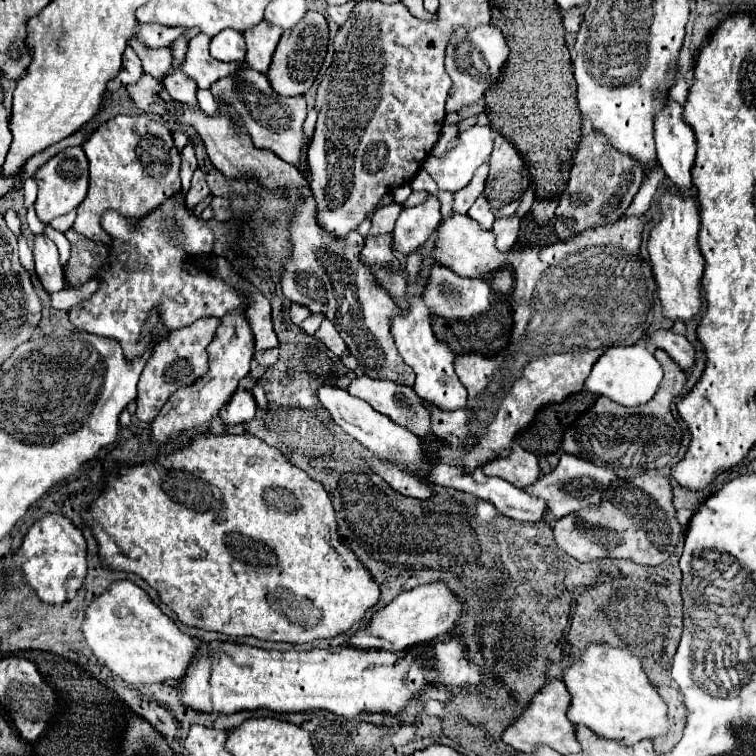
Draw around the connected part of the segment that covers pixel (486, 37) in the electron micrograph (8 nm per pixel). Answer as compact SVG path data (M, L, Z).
M479 25L475 29L457 27L445 49L445 69L453 81L449 97L447 97L447 113L455 113L465 105L473 105L477 99L483 99L485 91L497 81L497 73L501 73L501 65L507 61L507 43L503 35L493 25Z

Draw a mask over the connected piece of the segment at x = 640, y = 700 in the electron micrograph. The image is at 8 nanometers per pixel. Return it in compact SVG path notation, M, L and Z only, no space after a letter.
M589 643L583 655L579 657L579 661L563 671L563 683L571 693L567 719L575 725L585 725L601 737L615 737L617 741L625 741L625 743L641 741L645 737L653 739L667 731L667 705L659 697L657 689L649 683L641 667L641 661L627 647L609 647L609 645Z

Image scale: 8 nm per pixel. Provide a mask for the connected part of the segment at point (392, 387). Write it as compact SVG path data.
M361 375L361 377L355 377L349 383L347 391L353 397L359 397L359 399L367 401L375 411L391 417L391 421L397 421L399 425L405 425L415 435L419 435L419 437L433 437L431 423L429 423L429 413L423 407L423 399L417 393L413 393L413 387L405 387L405 385L387 381L387 379L371 379L367 375Z

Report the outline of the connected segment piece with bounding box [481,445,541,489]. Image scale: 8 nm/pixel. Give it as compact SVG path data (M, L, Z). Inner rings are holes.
M513 445L513 451L511 451L509 457L493 459L491 463L483 465L481 471L485 475L501 477L501 479L509 481L511 485L515 485L519 489L533 485L541 477L539 459L533 453L521 449L519 445Z

